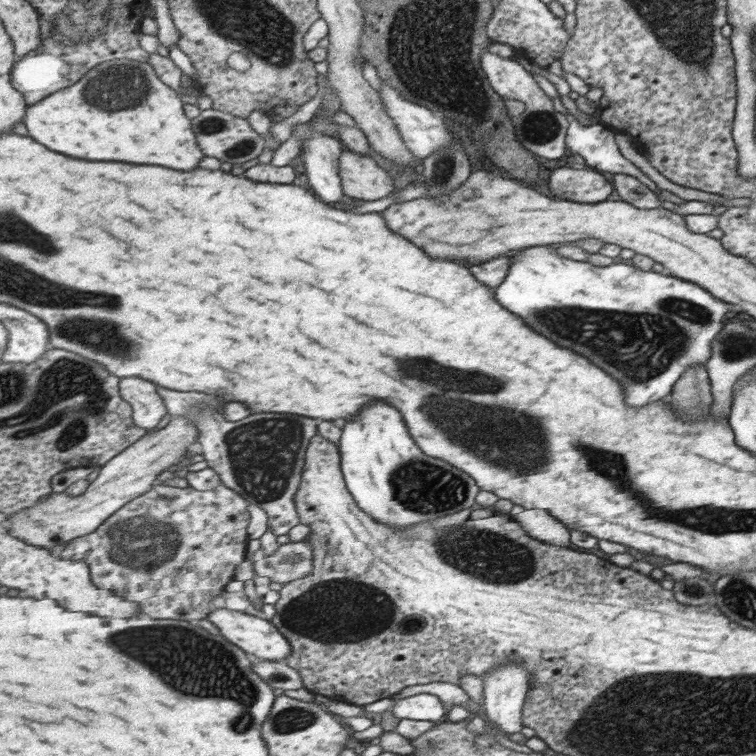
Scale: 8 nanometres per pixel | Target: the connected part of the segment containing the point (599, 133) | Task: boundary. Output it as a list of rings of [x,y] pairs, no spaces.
[[[577,120],[570,121],[566,146],[572,152],[584,158],[588,168],[610,174],[627,174],[637,178],[648,189],[656,193],[656,184],[631,161],[626,159],[618,150],[614,141],[616,130],[607,127],[602,122],[595,125],[583,126]]]

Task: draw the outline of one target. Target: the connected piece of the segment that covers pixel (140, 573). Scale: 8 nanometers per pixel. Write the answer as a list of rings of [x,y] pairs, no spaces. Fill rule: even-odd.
[[[225,483],[216,490],[207,490],[206,492],[196,490],[192,486],[179,488],[169,485],[156,485],[150,492],[147,492],[145,496],[138,497],[136,501],[131,502],[130,505],[126,505],[116,516],[110,517],[96,532],[70,542],[61,555],[61,558],[85,560],[91,565],[94,581],[100,588],[118,590],[118,594],[122,594],[126,600],[140,602],[142,606],[141,610],[144,610],[143,613],[146,613],[152,618],[166,618],[166,620],[168,620],[168,618],[172,618],[172,620],[174,620],[174,618],[180,618],[199,623],[208,618],[209,614],[212,613],[212,600],[214,600],[216,596],[220,596],[230,582],[234,582],[236,566],[238,566],[240,562],[244,562],[246,542],[248,542],[248,534],[246,534],[244,528],[248,526],[248,518],[251,517],[248,516],[248,505],[249,503],[243,495],[232,490],[229,486],[226,486]]]

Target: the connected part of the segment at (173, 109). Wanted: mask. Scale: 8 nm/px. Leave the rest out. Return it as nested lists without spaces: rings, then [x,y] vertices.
[[[128,58],[102,63],[86,74],[81,82],[59,90],[37,105],[29,105],[25,125],[29,134],[52,150],[86,160],[118,160],[132,164],[158,164],[174,170],[196,170],[206,153],[199,145],[193,119],[188,116],[184,100],[172,86],[160,79],[150,62]]]

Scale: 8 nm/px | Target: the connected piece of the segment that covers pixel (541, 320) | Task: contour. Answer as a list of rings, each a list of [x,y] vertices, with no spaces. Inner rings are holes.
[[[548,245],[522,249],[511,258],[511,267],[504,282],[494,288],[498,303],[506,306],[506,310],[514,310],[514,314],[520,318],[526,318],[526,322],[530,322],[538,334],[550,338],[554,344],[570,348],[584,358],[592,358],[592,362],[602,366],[602,370],[610,368],[610,374],[614,374],[614,378],[622,382],[622,390],[626,390],[626,402],[636,408],[670,394],[672,386],[677,384],[686,369],[696,365],[705,366],[712,357],[718,334],[726,326],[726,317],[738,310],[737,306],[724,303],[696,283],[665,272],[658,274],[652,270],[640,270],[628,261],[594,266],[590,261],[578,262],[564,258]],[[628,312],[634,316],[632,320],[612,320],[612,316]]]

